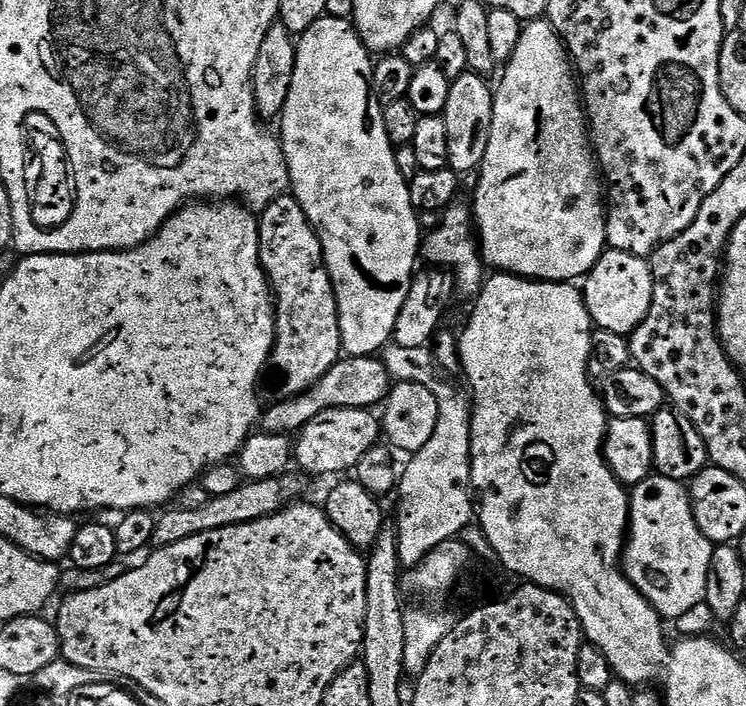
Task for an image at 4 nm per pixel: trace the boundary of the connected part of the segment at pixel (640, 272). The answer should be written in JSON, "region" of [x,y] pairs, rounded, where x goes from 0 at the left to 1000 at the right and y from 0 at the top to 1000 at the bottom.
{"region":[[[811,356],[780,402],[783,432],[788,435],[795,460],[842,476],[866,450],[874,433],[878,404],[874,375],[865,364],[843,357]]]}

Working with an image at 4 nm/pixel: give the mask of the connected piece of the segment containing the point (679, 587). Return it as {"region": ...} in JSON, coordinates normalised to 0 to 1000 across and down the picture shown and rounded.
{"region":[[[875,671],[846,693],[845,735],[834,803],[842,823],[873,853],[879,868],[891,880],[912,878],[921,867],[945,854],[956,778],[954,766],[946,762],[946,756],[941,756],[936,745],[933,721],[918,681]]]}

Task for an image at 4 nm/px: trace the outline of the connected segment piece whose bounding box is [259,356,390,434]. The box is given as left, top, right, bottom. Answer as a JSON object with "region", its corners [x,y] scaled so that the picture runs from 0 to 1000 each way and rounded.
{"region":[[[466,504],[450,514],[416,552],[387,567],[365,569],[353,579],[347,605],[362,615],[397,615],[426,586],[444,578],[503,579],[520,565],[523,534],[513,508],[504,504]]]}

